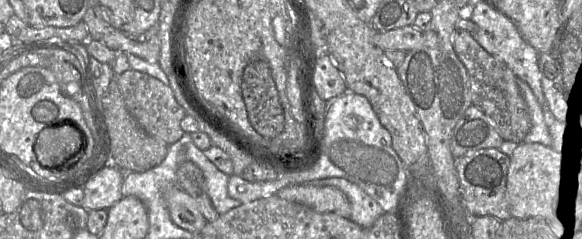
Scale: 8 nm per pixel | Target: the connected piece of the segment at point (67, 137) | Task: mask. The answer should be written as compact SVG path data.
M70 125L42 129L34 143L41 166L61 166L82 146L82 136Z

